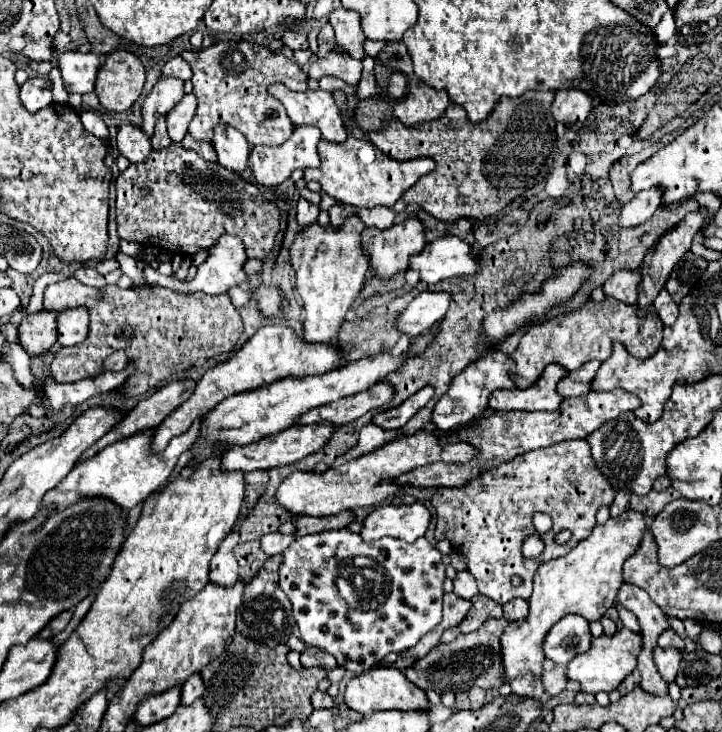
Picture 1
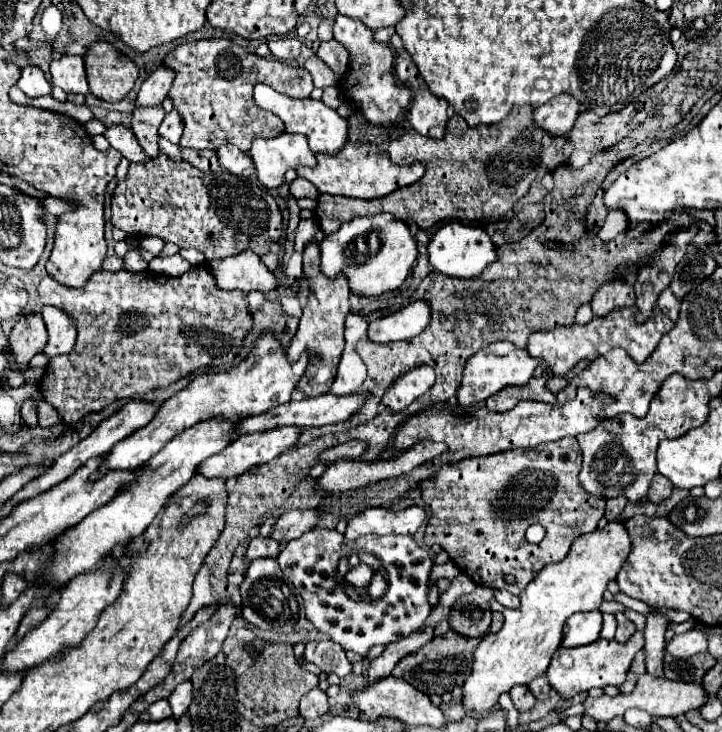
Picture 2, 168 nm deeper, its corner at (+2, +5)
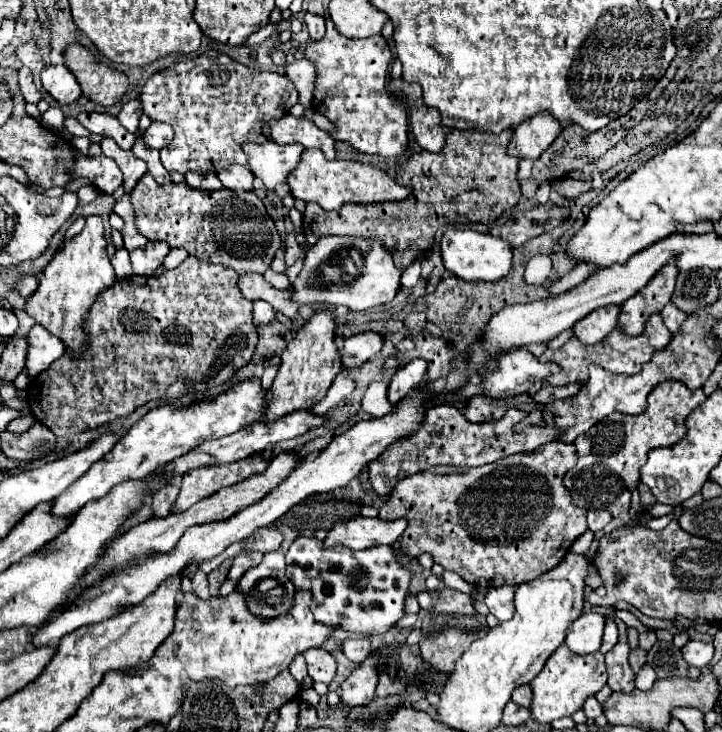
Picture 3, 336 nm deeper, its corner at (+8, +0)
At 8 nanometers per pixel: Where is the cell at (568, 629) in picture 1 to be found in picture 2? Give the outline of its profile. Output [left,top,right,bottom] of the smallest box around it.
[563,611,603,647]

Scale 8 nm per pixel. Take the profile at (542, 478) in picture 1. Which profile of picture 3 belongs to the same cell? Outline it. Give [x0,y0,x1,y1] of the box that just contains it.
[379,440,587,588]

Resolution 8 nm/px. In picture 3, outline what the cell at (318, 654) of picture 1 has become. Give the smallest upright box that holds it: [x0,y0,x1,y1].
[305,648,337,684]

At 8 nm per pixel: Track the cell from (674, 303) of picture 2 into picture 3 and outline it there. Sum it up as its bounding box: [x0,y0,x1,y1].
[661,302,687,334]

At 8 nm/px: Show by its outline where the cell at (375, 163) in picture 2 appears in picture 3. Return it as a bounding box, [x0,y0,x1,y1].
[289,150,411,210]

